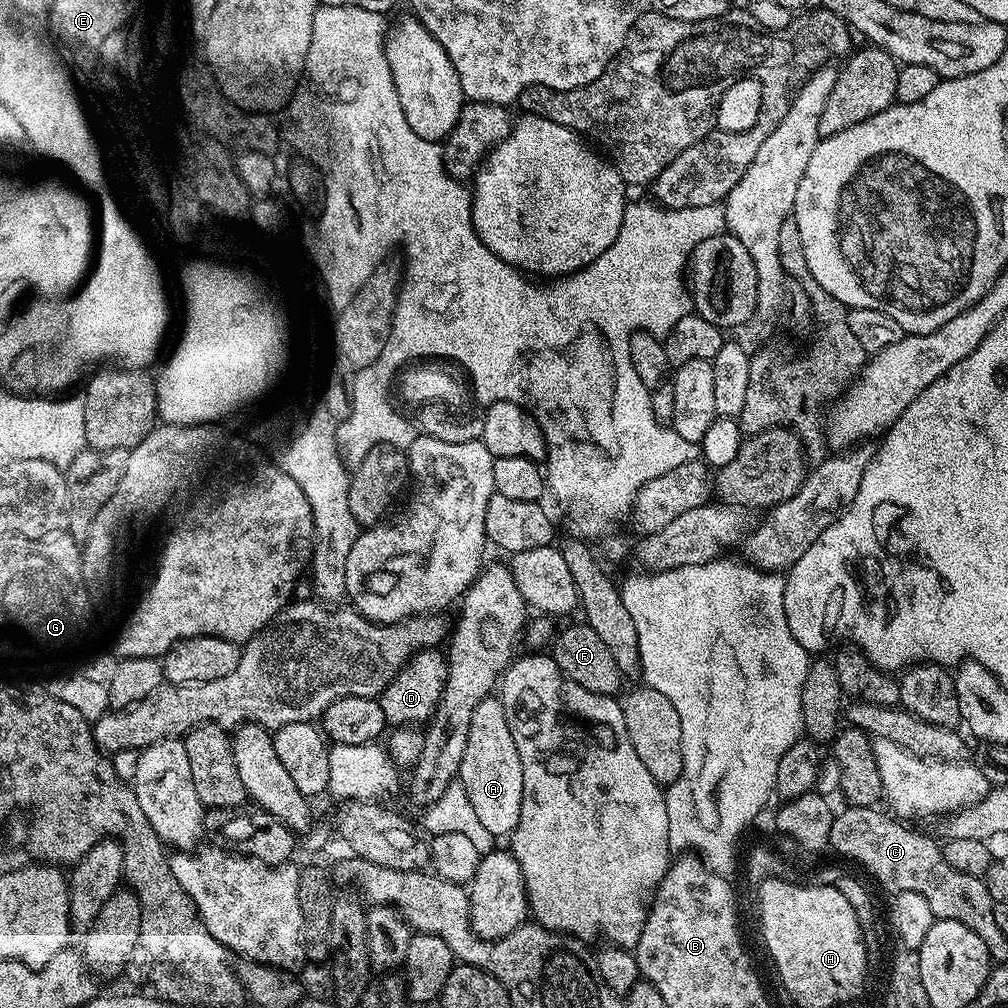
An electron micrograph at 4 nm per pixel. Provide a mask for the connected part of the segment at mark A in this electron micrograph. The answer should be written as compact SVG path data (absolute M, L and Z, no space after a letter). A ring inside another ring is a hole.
M498 696L484 699L474 710L469 737L463 748L458 782L466 790L470 806L482 826L497 838L511 835L521 817L522 762L510 732L505 707Z

